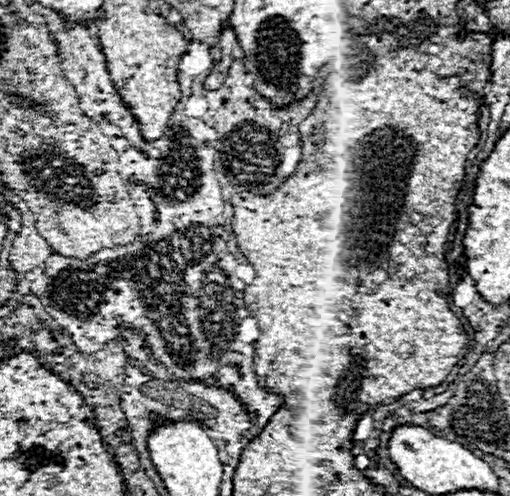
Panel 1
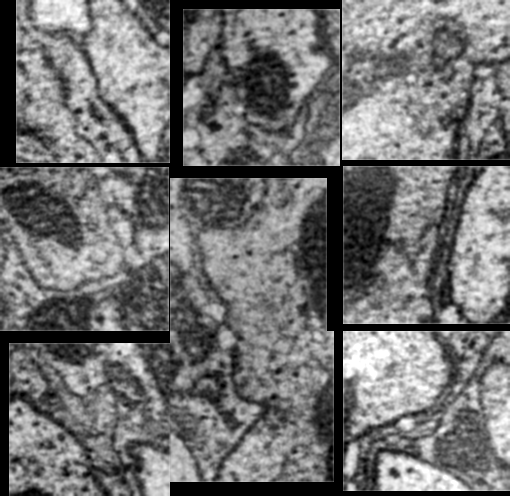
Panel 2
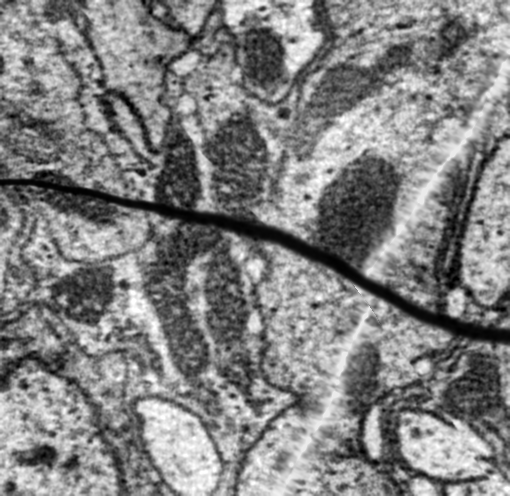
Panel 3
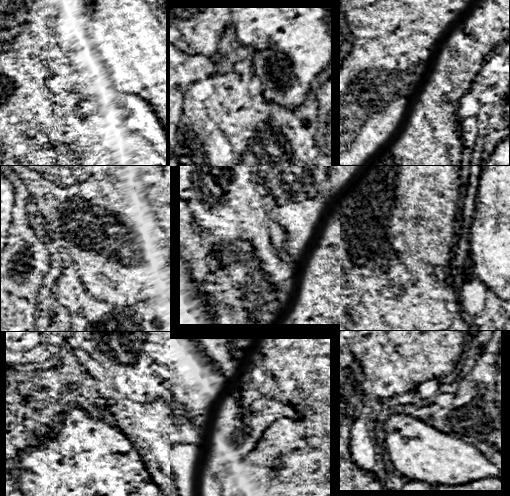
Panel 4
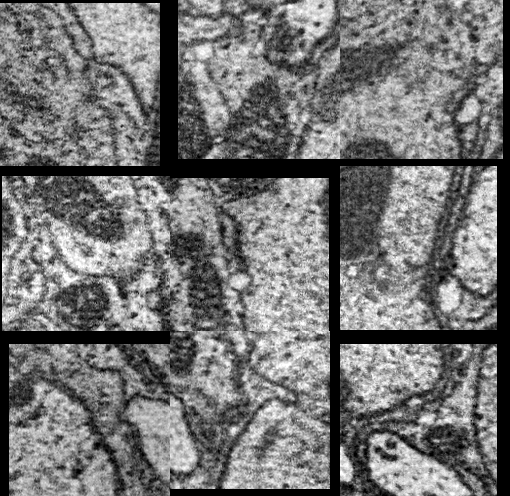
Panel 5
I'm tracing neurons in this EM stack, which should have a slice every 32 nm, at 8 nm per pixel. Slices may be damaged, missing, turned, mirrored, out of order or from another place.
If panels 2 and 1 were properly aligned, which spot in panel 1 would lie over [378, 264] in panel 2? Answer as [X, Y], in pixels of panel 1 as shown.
[394, 236]

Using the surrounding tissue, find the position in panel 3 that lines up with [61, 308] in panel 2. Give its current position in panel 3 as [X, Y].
[85, 278]

